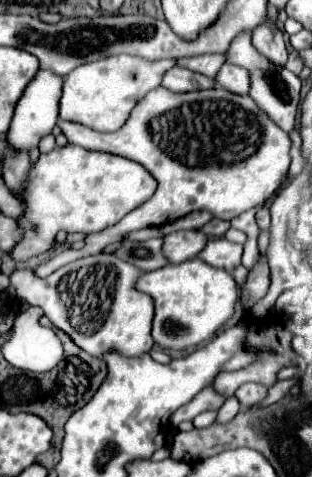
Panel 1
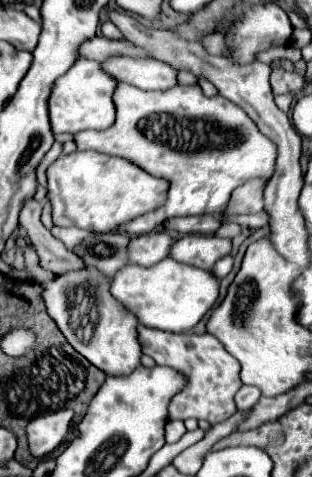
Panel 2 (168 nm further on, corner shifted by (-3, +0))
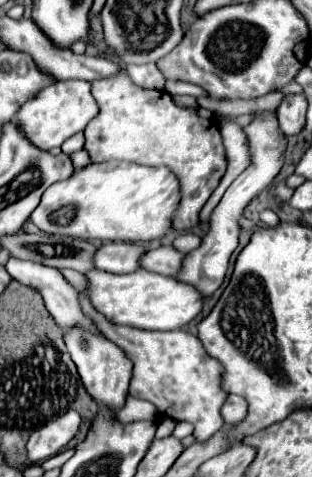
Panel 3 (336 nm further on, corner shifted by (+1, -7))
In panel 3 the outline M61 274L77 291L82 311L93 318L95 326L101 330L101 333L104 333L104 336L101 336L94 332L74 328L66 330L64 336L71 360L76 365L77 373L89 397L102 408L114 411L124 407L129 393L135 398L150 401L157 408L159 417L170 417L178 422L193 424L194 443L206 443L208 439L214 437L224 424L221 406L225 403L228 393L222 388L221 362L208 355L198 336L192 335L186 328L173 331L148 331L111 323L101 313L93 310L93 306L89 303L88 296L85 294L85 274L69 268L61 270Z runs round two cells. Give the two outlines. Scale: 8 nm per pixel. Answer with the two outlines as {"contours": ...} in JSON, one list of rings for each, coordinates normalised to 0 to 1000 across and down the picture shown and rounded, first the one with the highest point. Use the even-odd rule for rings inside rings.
{"contours":[[[[202,564],[196,574],[247,610],[263,652],[298,667],[304,683],[401,738],[426,763],[413,828],[481,841],[503,855],[510,874],[545,874],[571,885],[603,885],[622,891],[615,914],[622,929],[660,929],[667,920],[715,895],[708,851],[721,845],[731,824],[712,813],[712,767],[667,744],[638,715],[593,690],[554,694],[474,694],[397,681],[375,681],[343,671],[324,656],[298,650],[272,616],[276,583],[234,564]]],[[[256,688],[212,692],[205,713],[285,832],[311,843],[311,849],[359,862],[397,853],[426,771],[401,738],[337,704]]]]}

